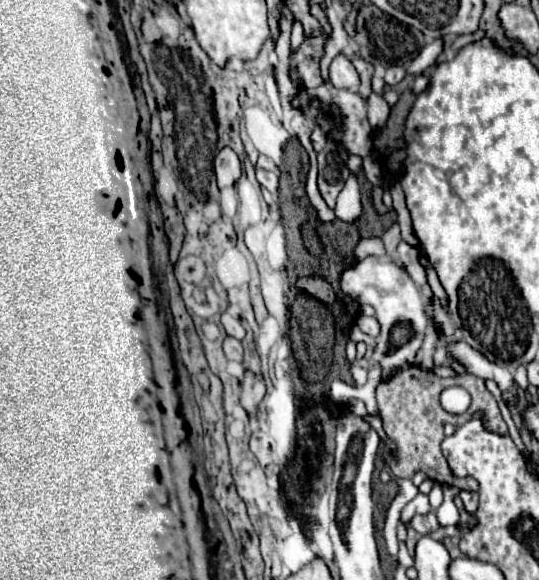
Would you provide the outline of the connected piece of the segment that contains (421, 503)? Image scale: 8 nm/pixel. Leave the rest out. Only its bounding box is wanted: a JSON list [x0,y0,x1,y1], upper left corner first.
[401,494,431,524]

